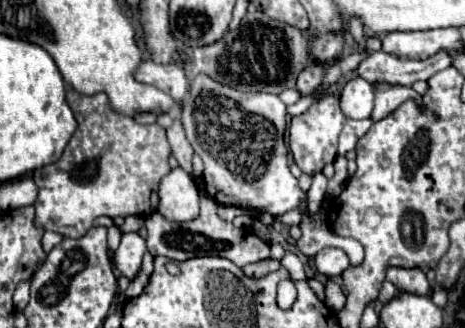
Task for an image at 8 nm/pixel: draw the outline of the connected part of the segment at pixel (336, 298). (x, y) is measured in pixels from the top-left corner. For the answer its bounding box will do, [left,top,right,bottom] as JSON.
[325,281,345,311]

